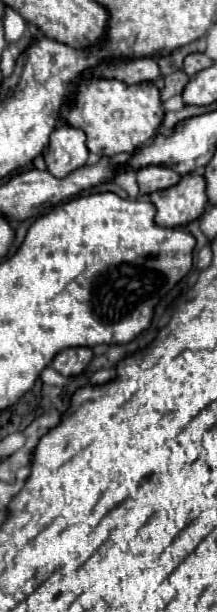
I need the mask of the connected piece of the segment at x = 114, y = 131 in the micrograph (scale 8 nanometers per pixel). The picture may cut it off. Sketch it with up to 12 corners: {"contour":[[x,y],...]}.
{"contour":[[81,77],[61,117],[99,157],[133,153],[163,115],[153,83]]}

